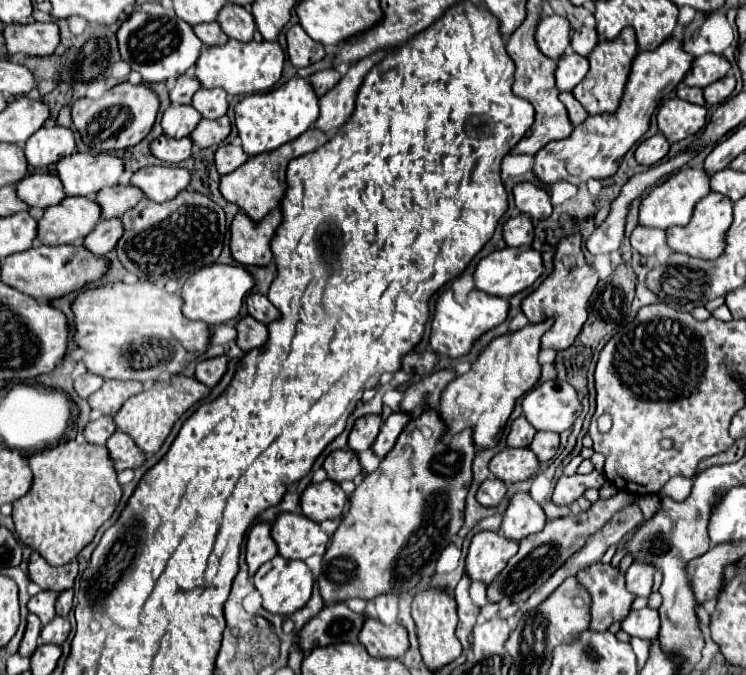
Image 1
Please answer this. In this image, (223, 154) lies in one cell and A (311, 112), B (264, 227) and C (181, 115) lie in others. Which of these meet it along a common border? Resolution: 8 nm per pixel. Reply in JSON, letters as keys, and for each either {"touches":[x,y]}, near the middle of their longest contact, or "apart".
{"A":{"touches":[244,149]},"B":"apart","C":"apart"}

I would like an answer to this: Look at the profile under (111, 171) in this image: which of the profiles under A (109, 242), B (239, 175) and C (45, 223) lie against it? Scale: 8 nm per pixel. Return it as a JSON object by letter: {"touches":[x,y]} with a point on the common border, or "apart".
{"A":"apart","B":"apart","C":{"touches":[80,195]}}

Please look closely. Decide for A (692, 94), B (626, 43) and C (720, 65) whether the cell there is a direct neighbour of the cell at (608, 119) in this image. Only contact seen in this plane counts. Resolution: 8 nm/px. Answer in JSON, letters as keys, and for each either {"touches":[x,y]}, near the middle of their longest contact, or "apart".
{"A":{"touches":[676,87]},"B":{"touches":[623,90]},"C":{"touches":[688,70]}}

